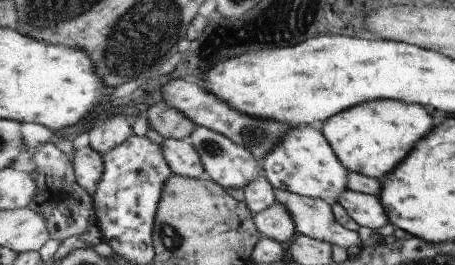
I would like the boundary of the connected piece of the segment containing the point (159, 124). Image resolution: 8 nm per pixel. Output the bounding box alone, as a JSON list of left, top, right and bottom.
[148,102,197,139]

